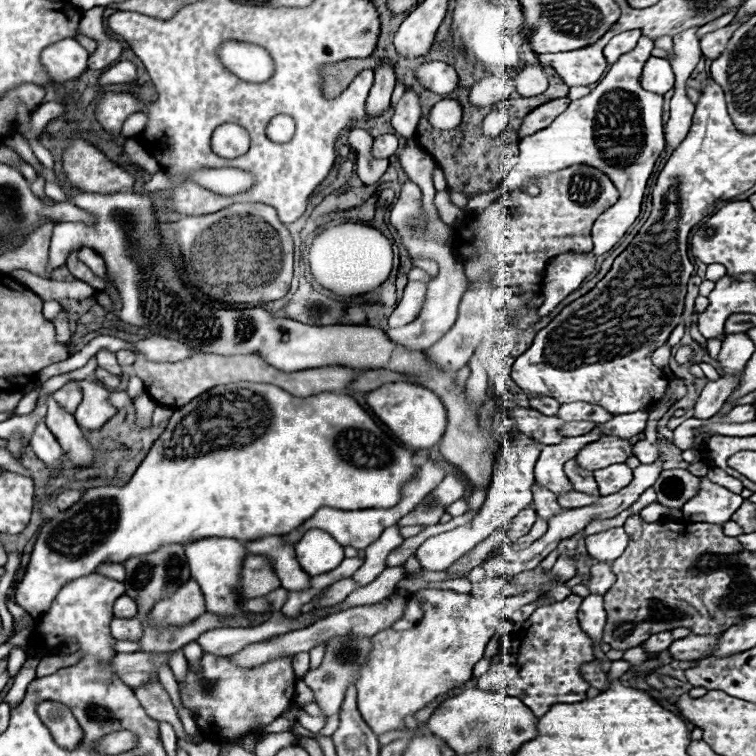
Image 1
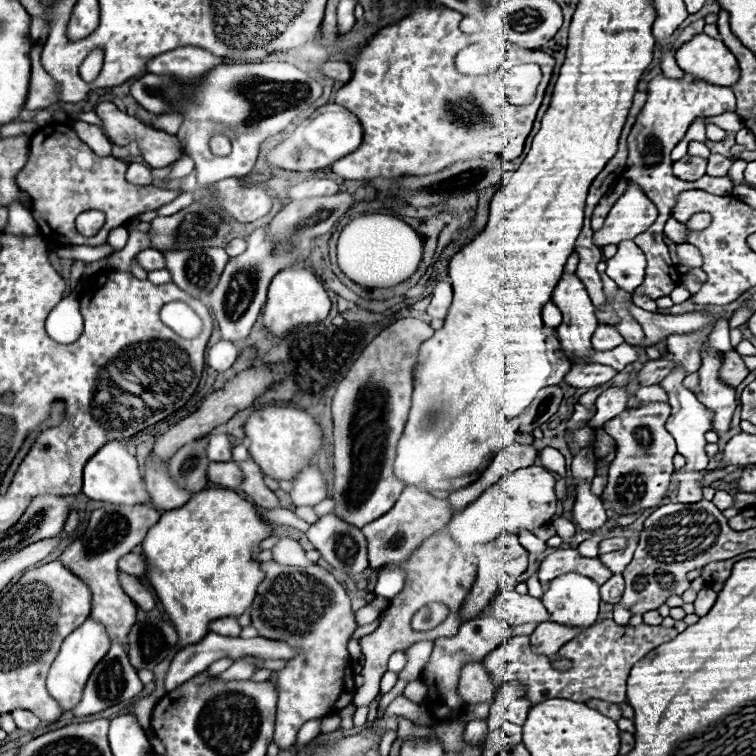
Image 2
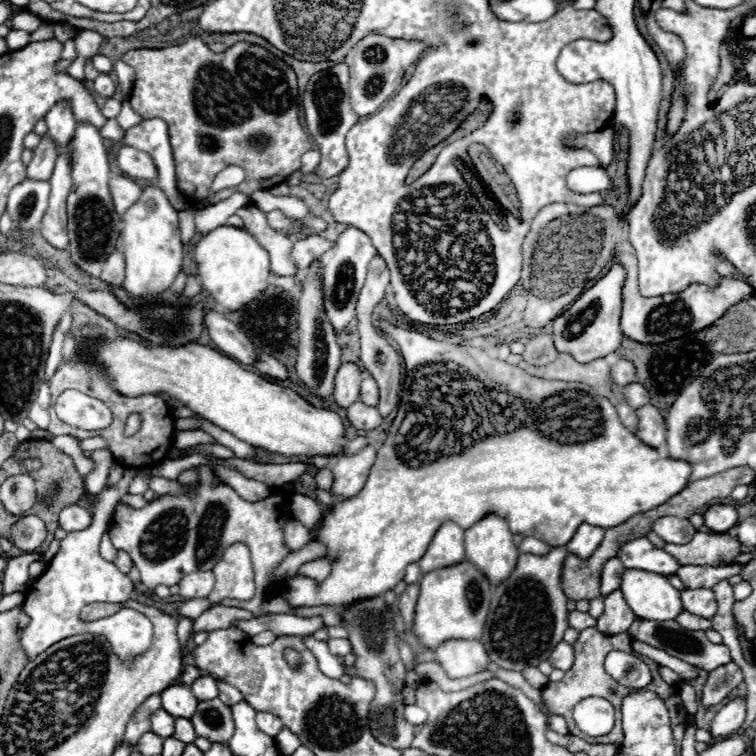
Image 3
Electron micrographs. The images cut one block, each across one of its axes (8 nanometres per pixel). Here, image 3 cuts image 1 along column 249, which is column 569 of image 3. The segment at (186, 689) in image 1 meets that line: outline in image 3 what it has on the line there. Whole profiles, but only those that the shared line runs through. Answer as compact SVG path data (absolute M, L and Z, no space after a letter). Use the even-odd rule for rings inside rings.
M588 628L584 632L580 632L580 638L576 640L574 644L574 666L564 674L564 678L560 682L548 682L546 688L542 690L542 696L544 700L548 702L550 706L550 712L552 714L560 714L566 718L566 724L568 724L568 730L572 736L578 736L582 740L586 740L588 744L614 744L616 750L620 750L620 744L622 744L622 726L620 726L620 706L622 706L622 698L636 692L634 688L628 688L628 686L622 686L618 684L610 674L606 674L604 670L604 658L606 658L606 644L610 640L610 648L614 646L616 650L624 650L624 652L630 652L630 636L628 634L614 634L614 636L606 636L602 632L598 632L596 628ZM590 696L602 696L606 700L610 700L616 708L616 724L614 724L614 734L608 734L608 736L600 736L600 738L590 738L590 736L584 736L576 726L574 726L574 720L572 720L572 708L574 704L578 704L580 700L584 698L590 698Z

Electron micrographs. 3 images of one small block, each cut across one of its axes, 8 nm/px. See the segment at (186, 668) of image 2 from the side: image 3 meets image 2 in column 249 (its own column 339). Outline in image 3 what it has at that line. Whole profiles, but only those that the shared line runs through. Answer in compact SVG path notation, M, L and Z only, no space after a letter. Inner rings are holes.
M330 638L328 646L330 646L330 652L340 656L340 658L344 658L346 654L352 652L352 644L348 640L342 640L342 638Z

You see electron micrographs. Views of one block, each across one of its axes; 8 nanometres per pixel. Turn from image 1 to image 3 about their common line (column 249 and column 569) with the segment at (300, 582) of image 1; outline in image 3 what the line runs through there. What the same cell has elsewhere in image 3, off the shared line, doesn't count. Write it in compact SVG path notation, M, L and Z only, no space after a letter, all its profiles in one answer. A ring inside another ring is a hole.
M582 524L576 534L572 536L572 540L566 544L566 548L572 552L572 554L578 554L580 558L588 558L602 542L604 538L604 528L598 528L598 526L592 526L592 524Z

